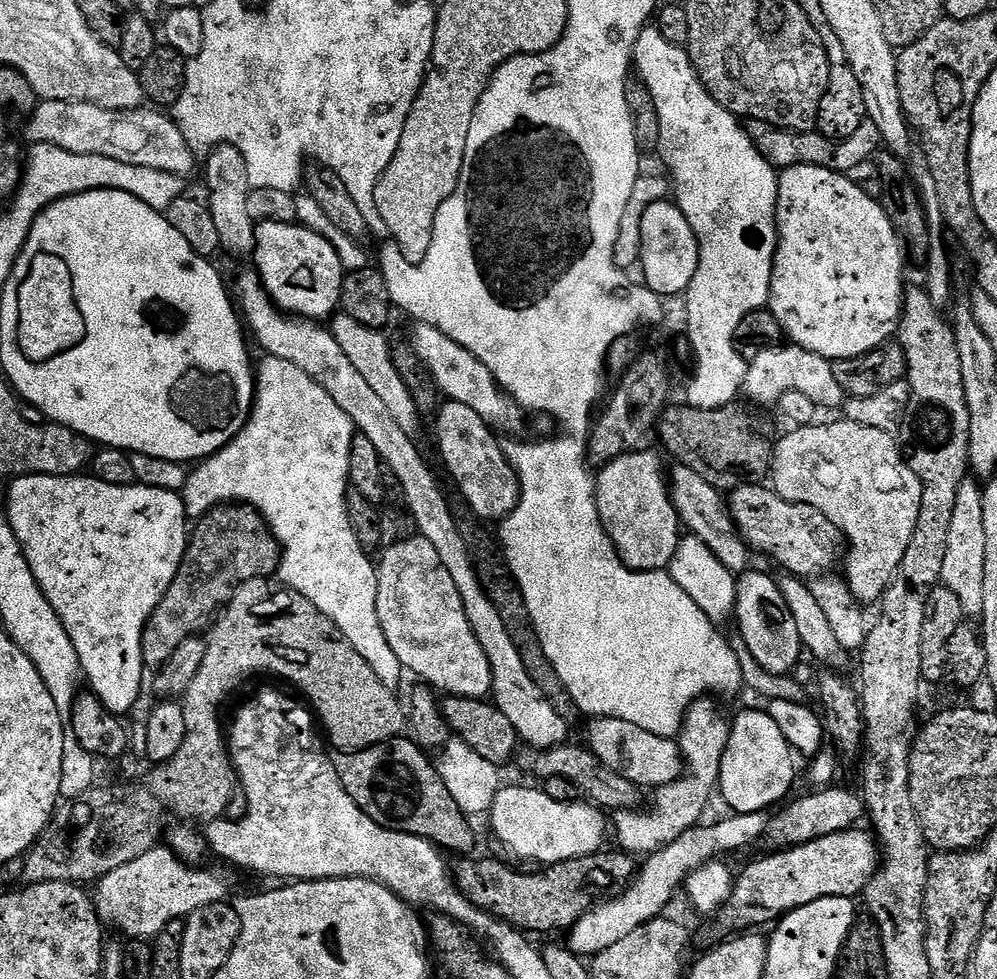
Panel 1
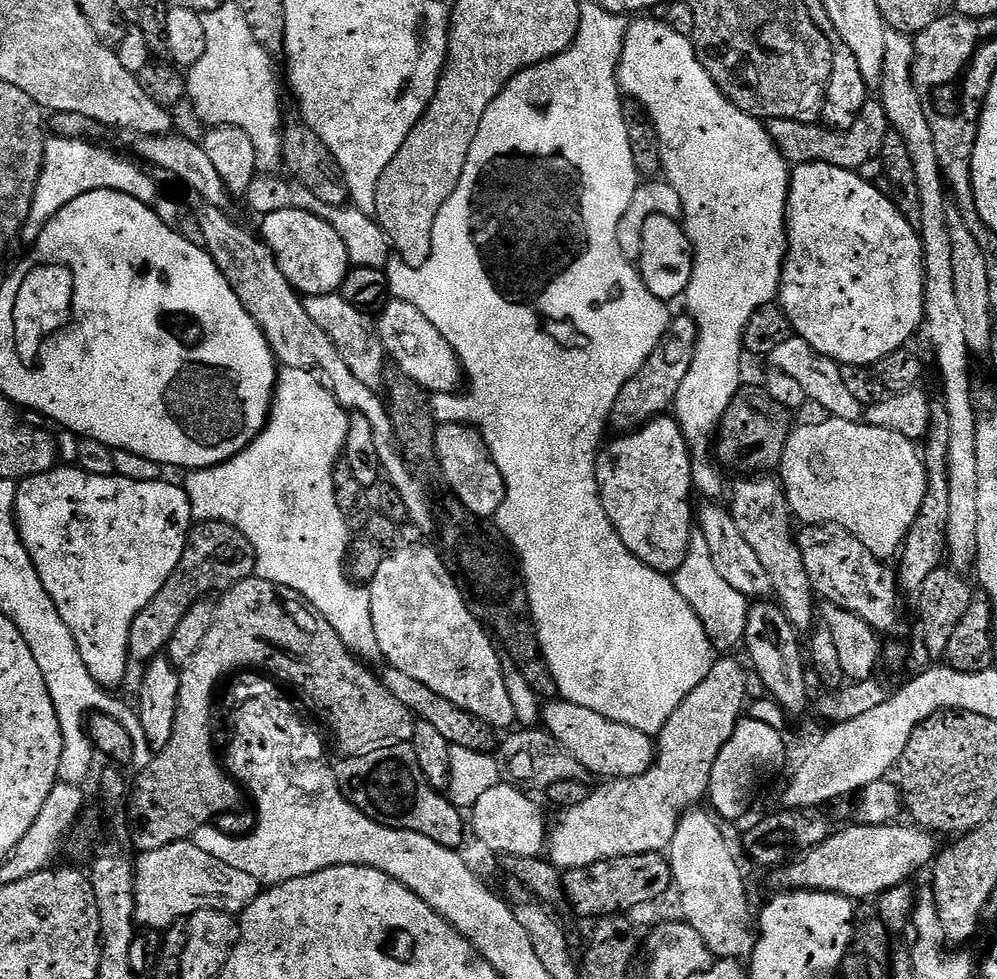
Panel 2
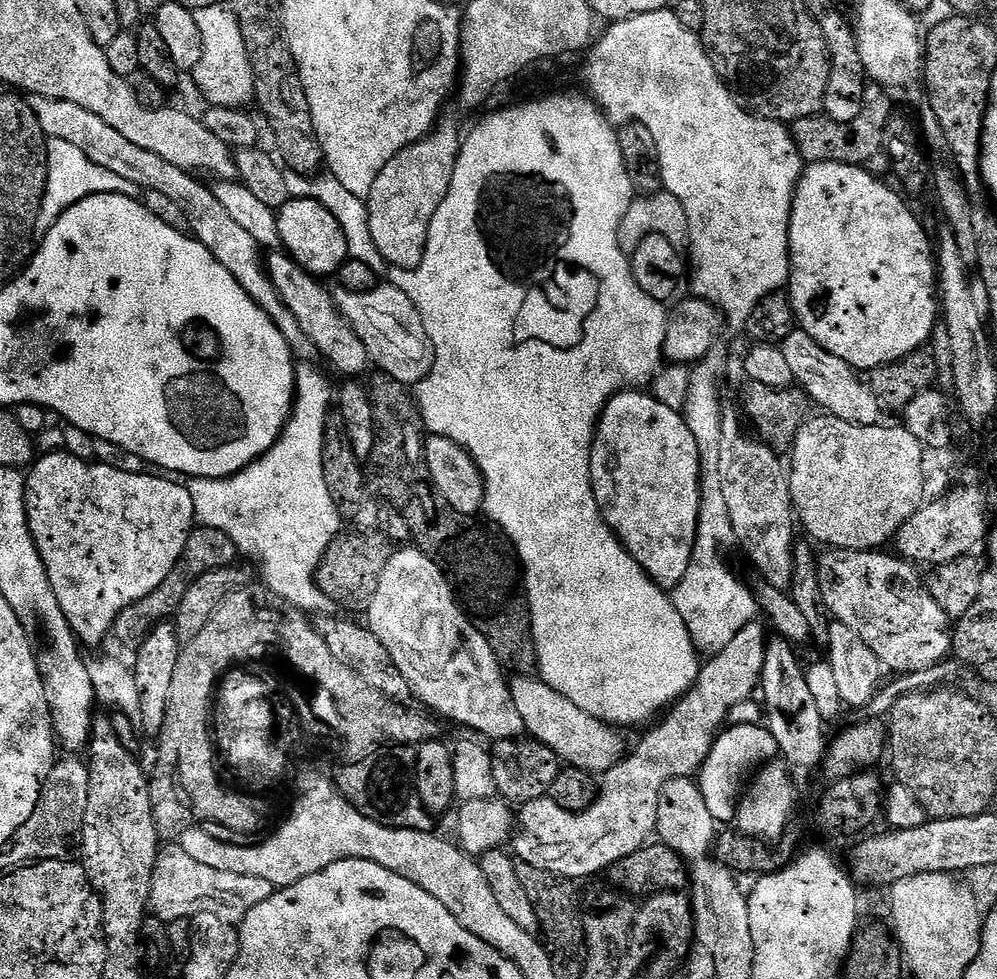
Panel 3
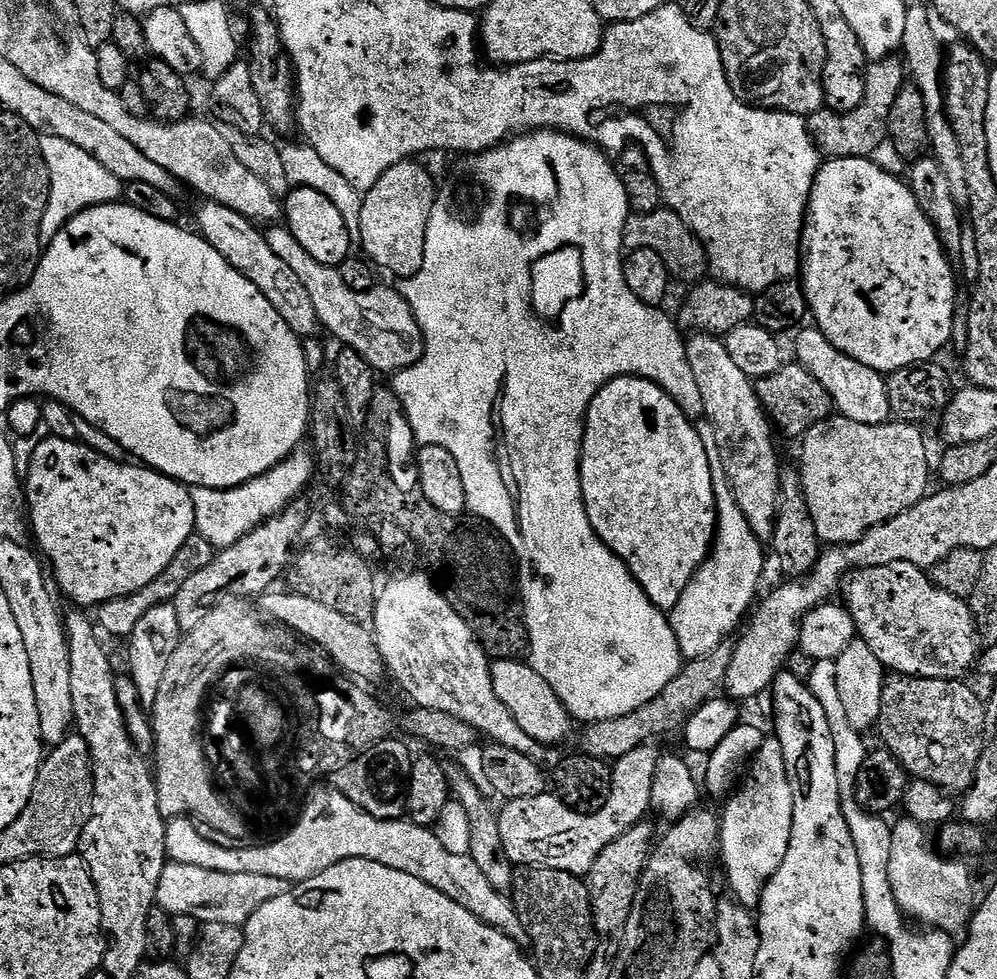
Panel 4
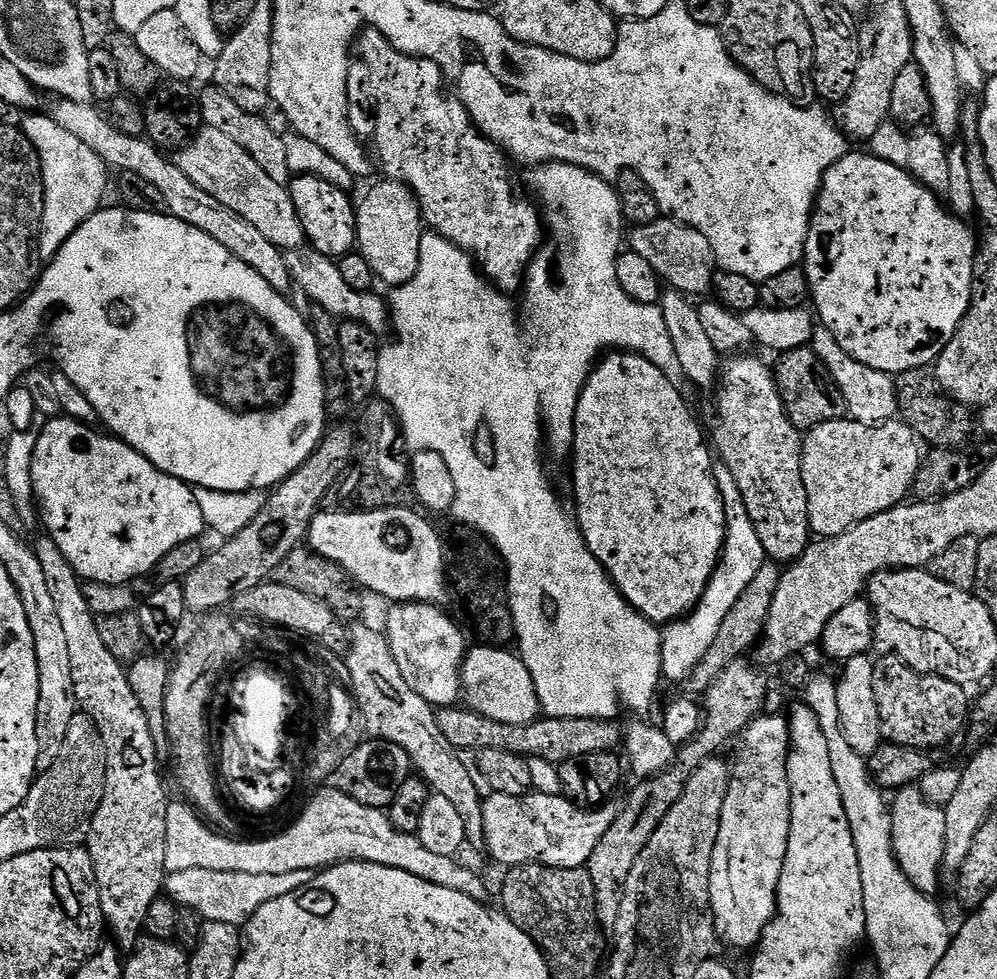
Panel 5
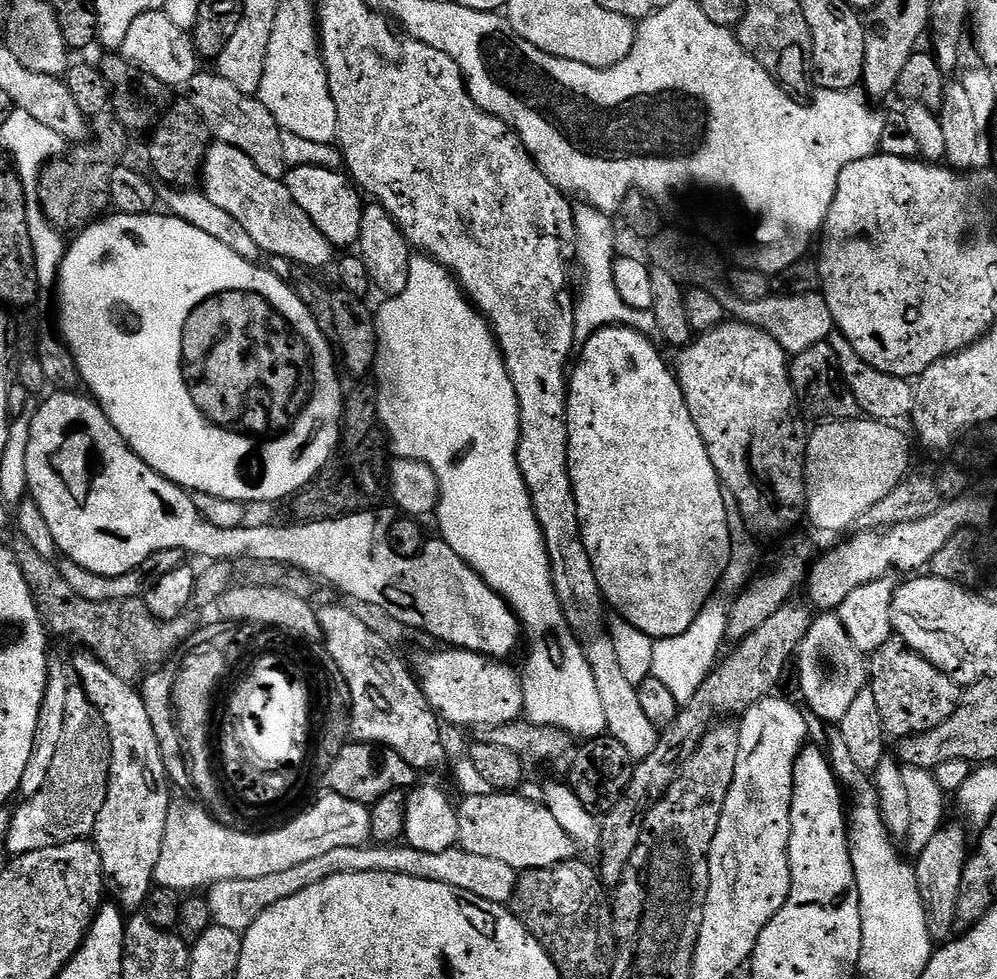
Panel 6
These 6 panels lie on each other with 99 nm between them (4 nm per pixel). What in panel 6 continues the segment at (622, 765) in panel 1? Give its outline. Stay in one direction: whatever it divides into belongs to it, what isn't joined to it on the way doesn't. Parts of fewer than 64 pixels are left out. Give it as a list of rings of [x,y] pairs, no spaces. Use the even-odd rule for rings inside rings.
[[[452,648],[432,652],[414,664],[414,672],[418,677],[420,689],[428,699],[429,706],[439,715],[441,721],[461,724],[464,728],[493,728],[503,724],[512,724],[524,716],[524,682],[519,671],[508,665],[508,662],[493,660],[491,656],[483,656],[477,652],[468,652],[464,648]]]

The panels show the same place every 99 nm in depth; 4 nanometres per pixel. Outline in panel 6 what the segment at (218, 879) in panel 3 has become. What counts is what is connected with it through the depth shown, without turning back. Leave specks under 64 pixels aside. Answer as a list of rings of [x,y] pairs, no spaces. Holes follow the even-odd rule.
[[[369,842],[365,845],[342,846],[339,850],[330,850],[319,858],[310,858],[310,862],[290,866],[290,870],[281,870],[278,874],[265,874],[263,878],[230,878],[226,882],[214,882],[206,889],[206,899],[213,924],[226,926],[226,930],[243,934],[247,928],[254,926],[254,922],[258,922],[262,914],[266,914],[266,910],[270,910],[270,906],[282,902],[282,898],[290,898],[306,890],[306,886],[314,886],[314,882],[322,882],[334,874],[367,872],[402,874],[410,878],[442,882],[446,886],[466,890],[466,894],[478,894],[478,898],[486,898],[486,902],[503,905],[511,901],[518,875],[517,869],[506,866],[506,862],[498,862],[498,858],[482,858],[482,854],[470,854],[459,846],[442,850],[438,854],[430,854],[426,850],[414,850],[407,842]]]

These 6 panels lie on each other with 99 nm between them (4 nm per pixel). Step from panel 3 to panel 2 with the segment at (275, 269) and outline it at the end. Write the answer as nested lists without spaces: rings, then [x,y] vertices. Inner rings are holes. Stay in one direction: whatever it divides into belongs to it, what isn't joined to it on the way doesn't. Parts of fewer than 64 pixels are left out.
[[[339,293],[309,296],[303,301],[306,314],[309,314],[310,318],[325,331],[326,336],[334,342],[343,362],[353,371],[353,375],[356,375],[361,383],[379,391],[383,387],[384,371],[388,367],[387,352],[374,331],[373,323],[370,320],[368,322],[365,317],[367,315],[363,309],[350,305],[350,302],[346,302]]]

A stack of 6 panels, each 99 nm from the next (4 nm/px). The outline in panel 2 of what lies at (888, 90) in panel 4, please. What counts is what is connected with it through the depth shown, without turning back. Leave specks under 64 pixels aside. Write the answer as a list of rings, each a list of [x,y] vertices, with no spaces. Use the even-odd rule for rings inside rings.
[[[869,99],[868,105],[862,110],[858,122],[845,132],[835,132],[824,127],[823,123],[807,124],[806,122],[790,122],[786,118],[769,120],[766,124],[770,138],[777,150],[783,154],[789,165],[825,164],[859,170],[865,162],[877,159],[882,150],[882,142],[890,131],[886,118],[886,110],[880,105],[879,99]]]

